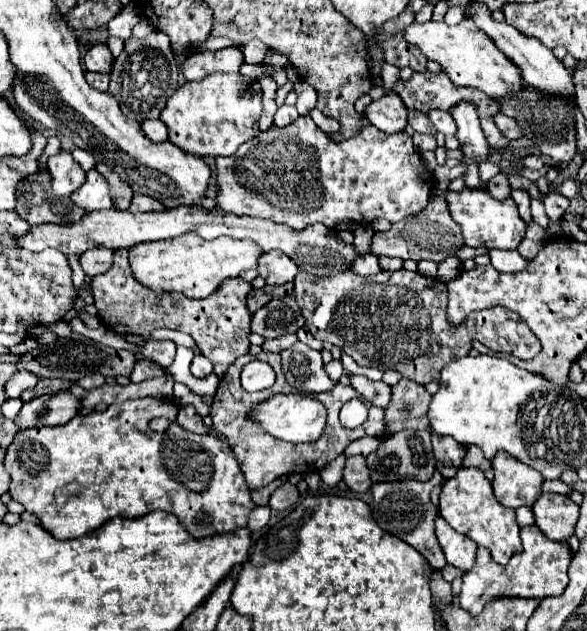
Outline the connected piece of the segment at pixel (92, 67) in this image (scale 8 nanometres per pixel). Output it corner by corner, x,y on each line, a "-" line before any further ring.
104,43
92,45
90,51
84,55
84,67
86,67
86,71
110,73
112,63
114,63
114,57
112,57
108,45
104,45

